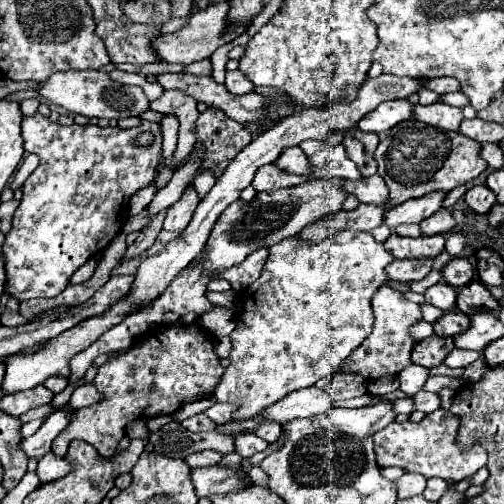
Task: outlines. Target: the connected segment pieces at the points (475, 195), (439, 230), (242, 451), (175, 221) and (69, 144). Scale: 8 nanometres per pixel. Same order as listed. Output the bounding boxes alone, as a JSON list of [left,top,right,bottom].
[[463,186,497,214],[419,208,453,236],[235,432,269,458],[163,186,199,232],[1,116,161,302]]

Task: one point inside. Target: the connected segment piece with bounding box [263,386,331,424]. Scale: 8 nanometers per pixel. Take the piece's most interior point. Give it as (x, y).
(308, 402)

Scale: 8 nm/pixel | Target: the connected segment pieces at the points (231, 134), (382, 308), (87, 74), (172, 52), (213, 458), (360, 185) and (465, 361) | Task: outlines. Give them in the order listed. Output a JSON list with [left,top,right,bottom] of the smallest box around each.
[[197,108,253,176],[343,286,421,380],[35,70,149,120],[151,2,243,64],[185,450,221,468],[341,174,387,204],[445,348,477,368]]

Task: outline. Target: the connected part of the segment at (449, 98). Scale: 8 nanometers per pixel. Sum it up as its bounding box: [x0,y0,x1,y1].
[439,92,467,108]

